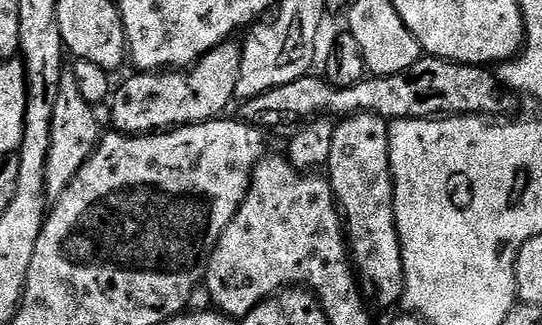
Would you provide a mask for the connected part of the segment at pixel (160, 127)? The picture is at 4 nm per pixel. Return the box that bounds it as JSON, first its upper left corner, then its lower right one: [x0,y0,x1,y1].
[109,41,242,135]

